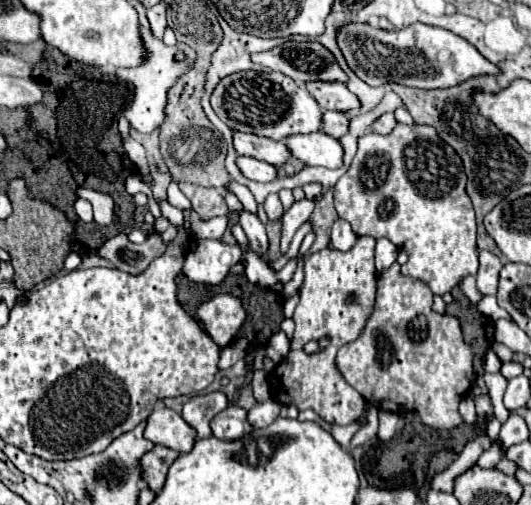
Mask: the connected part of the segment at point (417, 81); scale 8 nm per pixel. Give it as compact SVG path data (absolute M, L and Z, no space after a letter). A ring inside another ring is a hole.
M349 24L349 28L339 32L337 42L351 70L371 86L397 82L411 88L435 90L451 88L479 76L497 76L501 72L465 38L427 24L411 24L405 30L395 32L373 28L369 24Z

